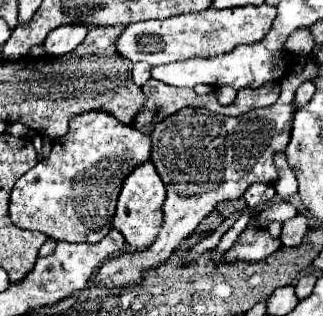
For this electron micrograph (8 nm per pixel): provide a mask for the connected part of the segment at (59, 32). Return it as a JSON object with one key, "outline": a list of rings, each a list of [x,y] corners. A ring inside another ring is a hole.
{"outline":[[[61,26],[53,32],[49,32],[49,38],[43,42],[43,48],[47,54],[51,56],[61,56],[61,54],[67,54],[71,52],[77,44],[81,44],[87,36],[89,28],[87,26]]]}

